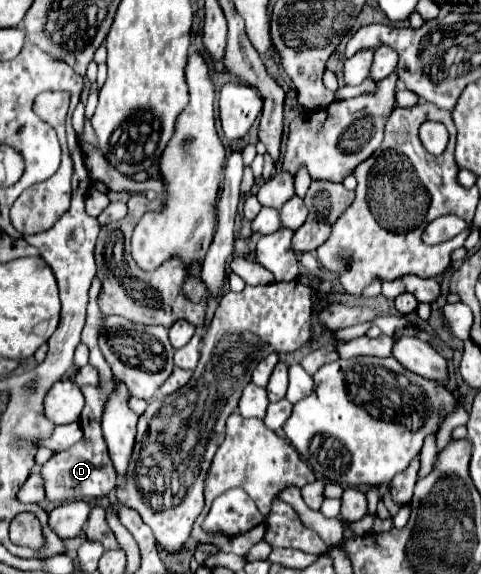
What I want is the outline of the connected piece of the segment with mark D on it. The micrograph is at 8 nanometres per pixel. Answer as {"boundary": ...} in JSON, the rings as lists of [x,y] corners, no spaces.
{"boundary":[[[93,282],[91,290],[89,290],[89,306],[87,306],[87,322],[81,334],[81,342],[89,346],[89,364],[95,366],[101,374],[101,388],[93,388],[93,386],[85,386],[81,388],[83,396],[85,396],[85,408],[81,412],[79,424],[83,428],[83,440],[77,442],[75,446],[71,446],[69,450],[63,450],[59,454],[55,454],[49,462],[43,464],[41,474],[45,478],[45,490],[47,490],[47,498],[49,500],[83,500],[83,498],[99,498],[99,496],[107,496],[115,486],[117,486],[117,474],[113,468],[113,462],[107,454],[107,446],[103,442],[103,434],[101,434],[101,412],[103,412],[103,404],[107,400],[107,394],[113,388],[113,372],[109,368],[109,364],[105,362],[101,350],[99,350],[99,332],[103,328],[103,312],[99,310],[97,304],[97,296],[101,290],[101,282]]]}

